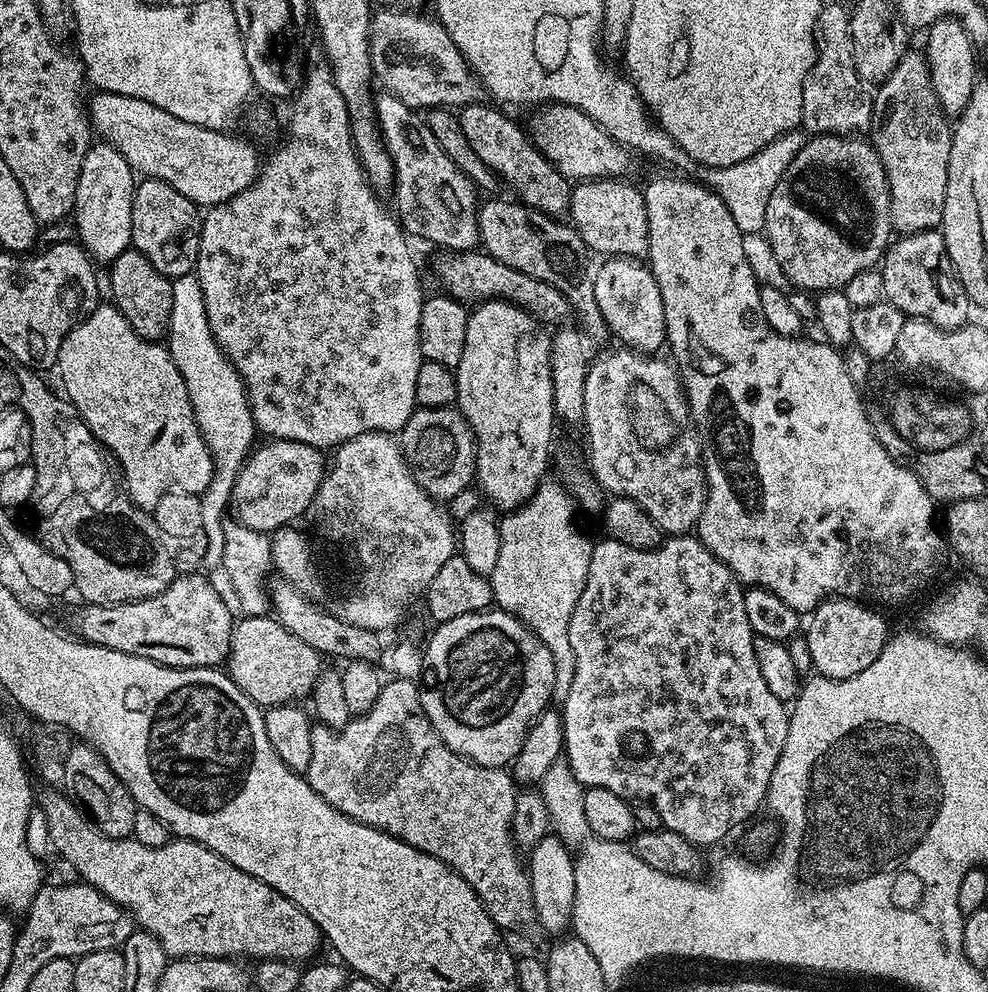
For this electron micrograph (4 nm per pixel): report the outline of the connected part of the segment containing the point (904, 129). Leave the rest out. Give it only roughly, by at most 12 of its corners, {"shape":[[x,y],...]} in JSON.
{"shape":[[923,51],[875,89],[897,233],[942,222],[953,125]]}

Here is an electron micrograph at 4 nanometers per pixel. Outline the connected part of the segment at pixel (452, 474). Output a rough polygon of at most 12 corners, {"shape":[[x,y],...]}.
{"shape":[[417,407],[398,440],[414,482],[449,502],[476,474],[459,408]]}

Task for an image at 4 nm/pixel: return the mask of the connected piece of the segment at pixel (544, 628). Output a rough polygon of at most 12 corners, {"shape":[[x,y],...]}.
{"shape":[[541,483],[499,521],[495,607],[554,658],[552,700],[574,682],[570,614],[593,541],[574,501]]}

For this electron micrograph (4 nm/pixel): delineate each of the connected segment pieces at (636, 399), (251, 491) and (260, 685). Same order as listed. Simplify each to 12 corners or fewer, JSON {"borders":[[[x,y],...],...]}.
{"borders":[[[671,359],[591,361],[582,428],[605,493],[661,533],[700,523],[703,463]],[[269,439],[232,486],[235,519],[275,533],[307,513],[323,451]],[[271,615],[233,627],[226,671],[265,709],[316,687],[321,653]]]}

